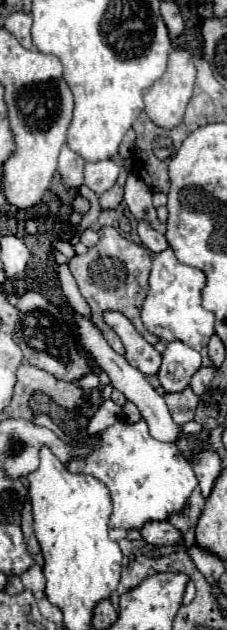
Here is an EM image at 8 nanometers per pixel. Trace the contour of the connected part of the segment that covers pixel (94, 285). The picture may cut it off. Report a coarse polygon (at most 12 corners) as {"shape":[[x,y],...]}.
{"shape":[[113,226],[69,262],[95,326],[109,346],[123,344],[103,322],[105,310],[141,322],[151,254]]}

